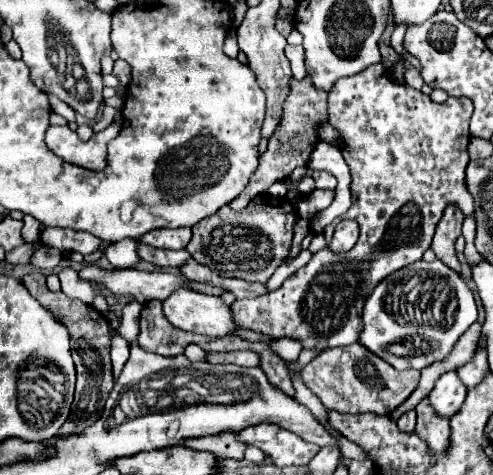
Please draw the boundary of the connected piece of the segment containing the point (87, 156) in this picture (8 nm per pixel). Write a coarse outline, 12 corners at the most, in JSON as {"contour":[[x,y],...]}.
{"contour":[[112,124],[88,142],[68,126],[50,126],[46,144],[56,156],[86,170],[104,170]]}

